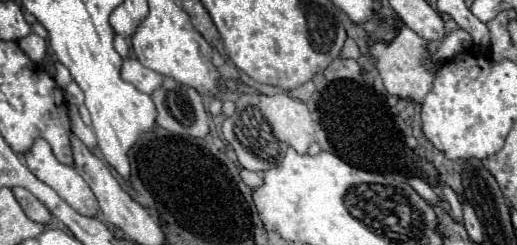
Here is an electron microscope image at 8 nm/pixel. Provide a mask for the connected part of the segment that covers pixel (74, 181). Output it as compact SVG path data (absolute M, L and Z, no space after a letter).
M38 138L30 148L30 152L24 154L24 162L36 178L52 186L56 194L66 204L70 204L78 214L90 218L98 214L98 202L90 186L72 166L66 166L56 160L52 148L44 138Z

